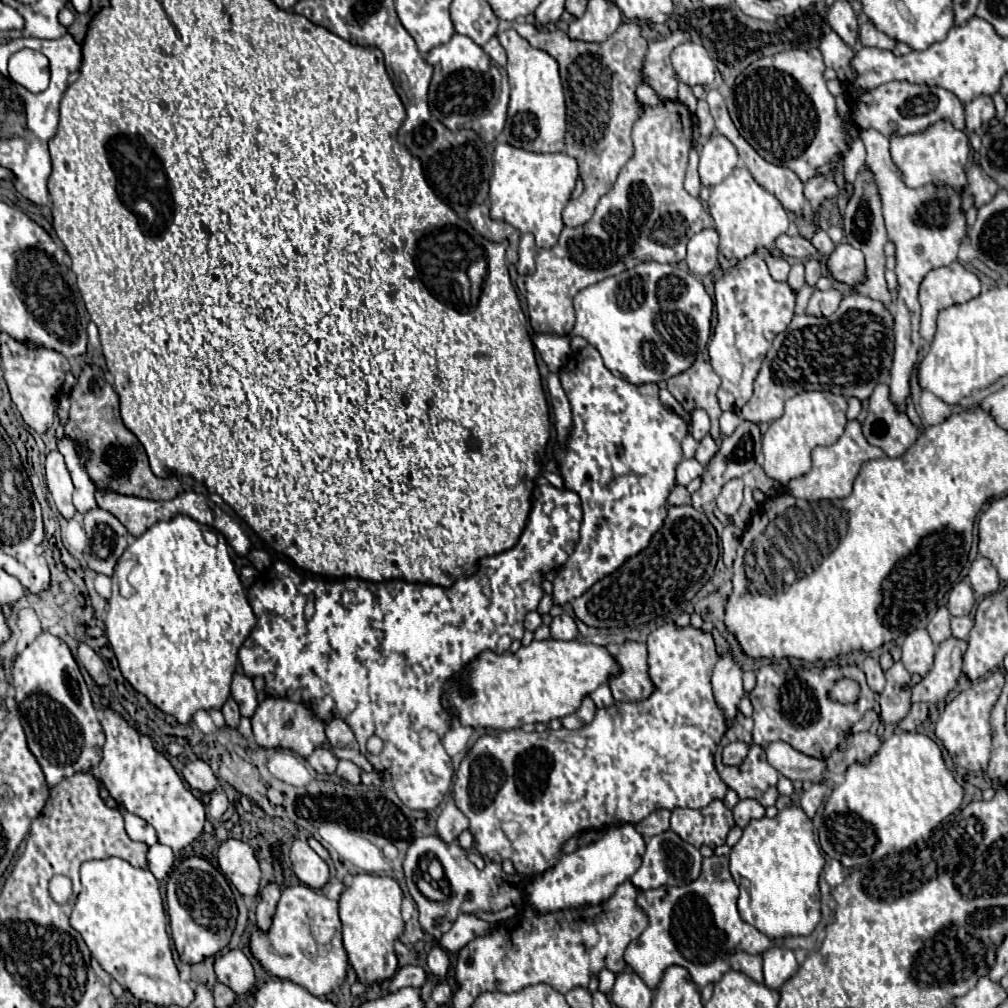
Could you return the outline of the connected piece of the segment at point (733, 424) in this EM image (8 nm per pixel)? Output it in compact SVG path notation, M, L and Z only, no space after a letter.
M723 412L721 414L721 432L723 436L729 436L739 426L739 416L735 412Z

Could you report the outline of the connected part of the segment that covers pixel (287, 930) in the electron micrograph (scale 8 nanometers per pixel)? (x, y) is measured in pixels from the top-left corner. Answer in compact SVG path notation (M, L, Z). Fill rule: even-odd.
M305 884L285 888L277 904L271 930L257 930L251 936L253 956L267 972L307 988L313 996L333 992L347 976L347 952L341 940L341 920L337 908L337 900L327 898Z

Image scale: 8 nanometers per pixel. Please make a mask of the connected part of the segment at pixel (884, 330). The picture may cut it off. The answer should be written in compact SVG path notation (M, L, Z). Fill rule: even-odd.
M849 294L841 300L841 338L829 318L793 316L789 328L775 336L755 380L753 396L739 416L755 424L773 422L783 414L783 404L789 398L809 390L833 392L863 402L873 394L875 386L889 382L893 342L893 316L889 308L861 294Z

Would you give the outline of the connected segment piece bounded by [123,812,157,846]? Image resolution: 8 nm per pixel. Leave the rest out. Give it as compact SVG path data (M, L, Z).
M125 812L123 816L125 816L125 830L127 830L131 840L145 842L147 846L157 844L157 834L155 834L155 830L145 820L141 820L139 816L135 816L131 812Z

